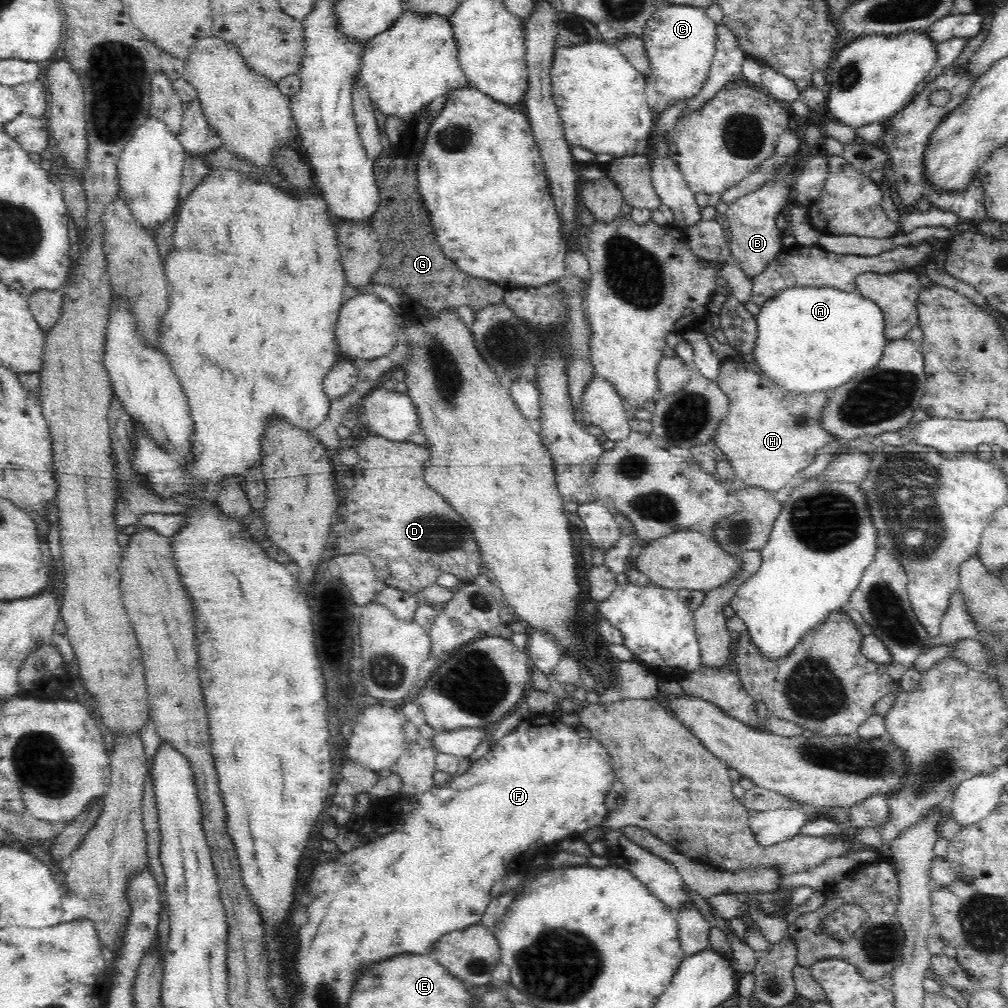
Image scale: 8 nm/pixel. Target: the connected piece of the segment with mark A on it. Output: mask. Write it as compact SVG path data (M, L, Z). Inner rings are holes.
M787 288L767 300L755 319L757 337L748 359L758 364L762 376L794 395L830 392L850 382L859 372L879 363L888 342L882 309L857 290Z

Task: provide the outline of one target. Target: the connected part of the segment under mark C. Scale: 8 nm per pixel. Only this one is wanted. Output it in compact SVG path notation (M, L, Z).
M684 4L665 5L646 22L642 39L652 72L644 81L646 100L654 111L664 112L677 100L690 99L702 90L714 61L716 26L705 9Z

